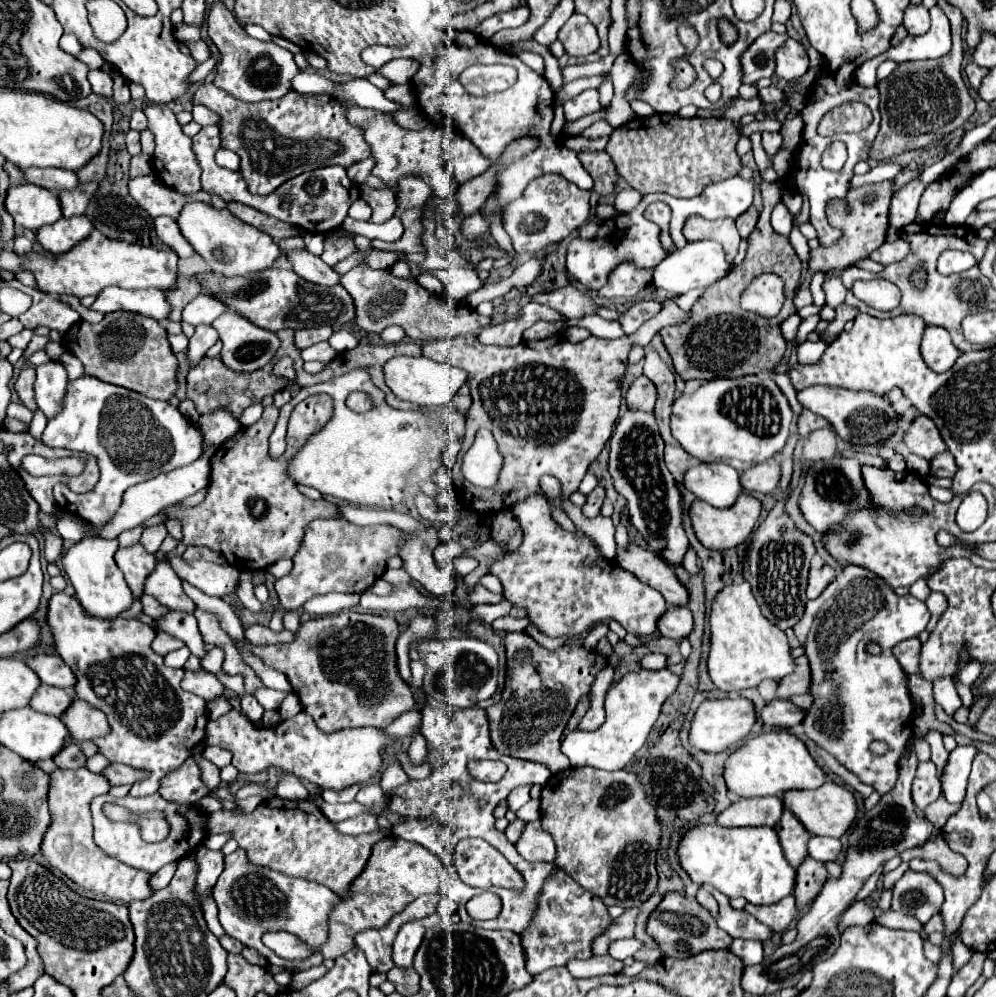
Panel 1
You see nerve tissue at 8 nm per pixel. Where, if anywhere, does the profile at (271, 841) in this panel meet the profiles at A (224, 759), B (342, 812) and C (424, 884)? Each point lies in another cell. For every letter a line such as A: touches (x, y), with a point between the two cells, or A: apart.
A: apart
B: touches (325, 815)
C: touches (363, 868)

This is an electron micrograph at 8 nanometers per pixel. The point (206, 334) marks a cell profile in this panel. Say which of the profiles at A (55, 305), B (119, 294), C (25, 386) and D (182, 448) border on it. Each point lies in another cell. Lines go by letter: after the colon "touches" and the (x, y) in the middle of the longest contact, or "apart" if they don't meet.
A: apart
B: apart
C: apart
D: apart

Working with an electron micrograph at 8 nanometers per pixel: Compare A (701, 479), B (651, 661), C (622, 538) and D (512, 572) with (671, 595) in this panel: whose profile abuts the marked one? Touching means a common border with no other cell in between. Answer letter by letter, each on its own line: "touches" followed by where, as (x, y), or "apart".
A: apart
B: apart
C: touches (624, 548)
D: touches (643, 581)

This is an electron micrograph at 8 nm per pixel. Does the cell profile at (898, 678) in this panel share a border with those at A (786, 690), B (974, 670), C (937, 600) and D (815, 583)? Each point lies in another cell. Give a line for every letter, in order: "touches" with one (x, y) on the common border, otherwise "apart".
A: touches (810, 672)
B: apart
C: touches (929, 613)
D: touches (824, 589)

